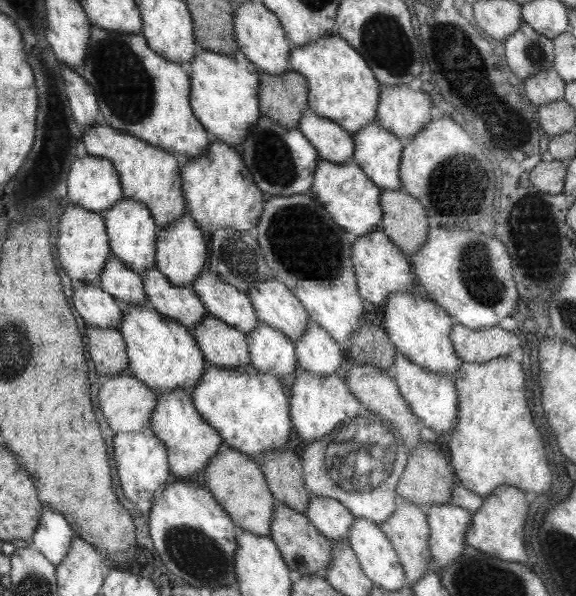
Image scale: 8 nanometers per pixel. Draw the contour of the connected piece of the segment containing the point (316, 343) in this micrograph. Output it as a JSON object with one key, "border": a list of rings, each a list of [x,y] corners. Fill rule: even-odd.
{"border":[[[309,322],[304,336],[301,336],[295,344],[300,370],[320,376],[335,374],[334,370],[338,368],[342,356],[338,350],[339,346],[336,346],[333,338],[326,333],[326,329]]]}

